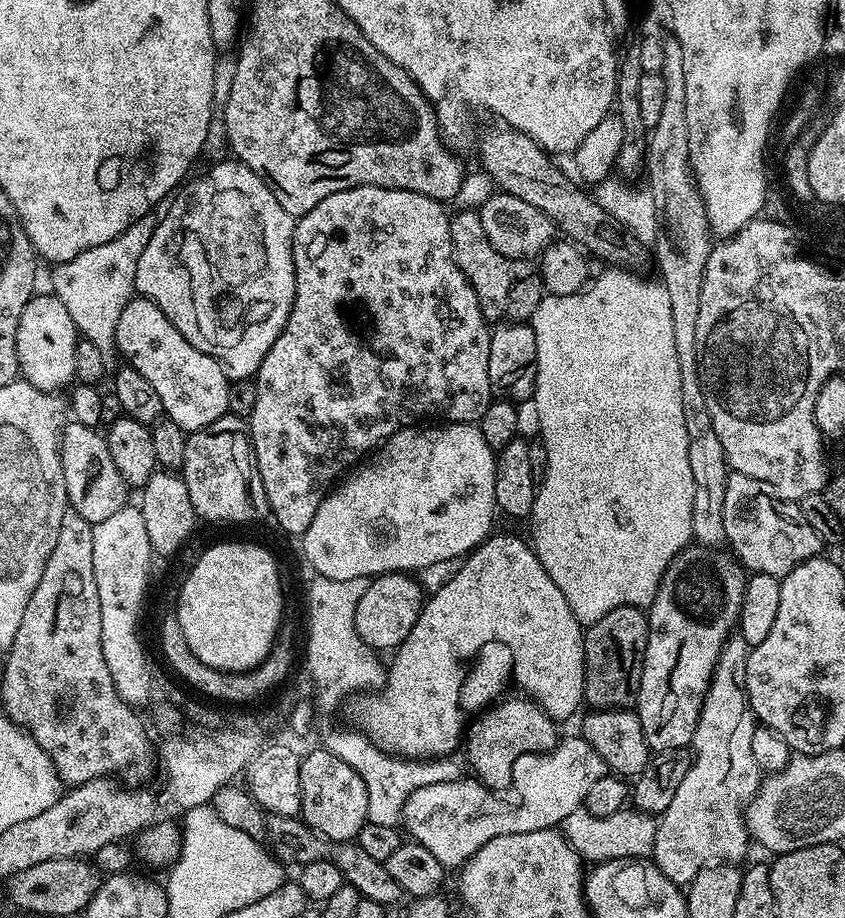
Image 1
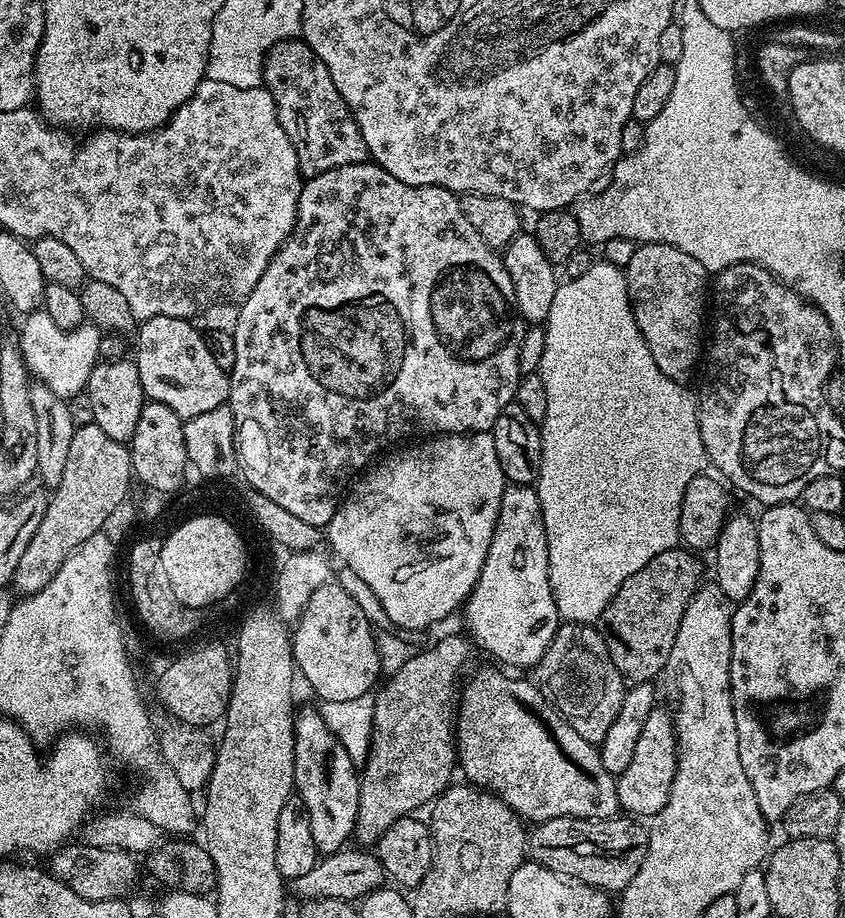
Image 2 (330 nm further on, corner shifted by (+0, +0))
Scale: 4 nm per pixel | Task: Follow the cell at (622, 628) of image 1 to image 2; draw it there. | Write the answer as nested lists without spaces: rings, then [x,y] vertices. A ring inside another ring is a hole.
[[[677,546],[658,554],[658,558],[650,558],[650,562],[646,562],[638,574],[630,574],[630,578],[622,582],[610,606],[602,610],[598,627],[606,642],[606,650],[610,650],[614,666],[629,685],[655,681],[655,676],[667,669],[670,650],[674,650],[674,638],[678,638],[678,626],[682,626],[682,614],[686,614],[690,598],[702,583],[700,564],[691,555],[695,556],[687,547]]]

